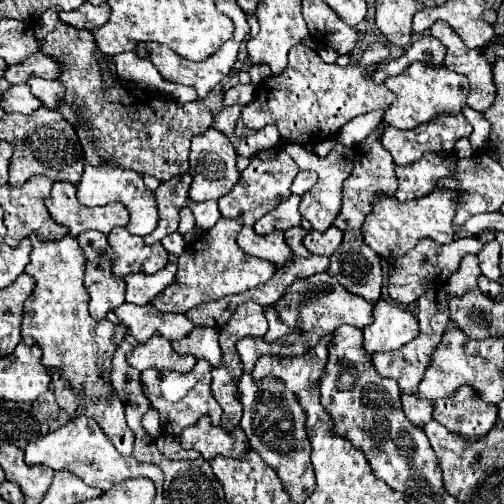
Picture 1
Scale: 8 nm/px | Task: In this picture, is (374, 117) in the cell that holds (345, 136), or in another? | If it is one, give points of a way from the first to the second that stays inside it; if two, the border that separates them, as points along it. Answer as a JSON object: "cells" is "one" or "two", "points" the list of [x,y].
{"cells":"one","points":[[359,129]]}

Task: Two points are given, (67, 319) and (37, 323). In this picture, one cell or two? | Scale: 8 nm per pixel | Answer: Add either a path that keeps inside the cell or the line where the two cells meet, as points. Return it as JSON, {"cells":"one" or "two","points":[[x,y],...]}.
{"cells":"one","points":[[53,323]]}

